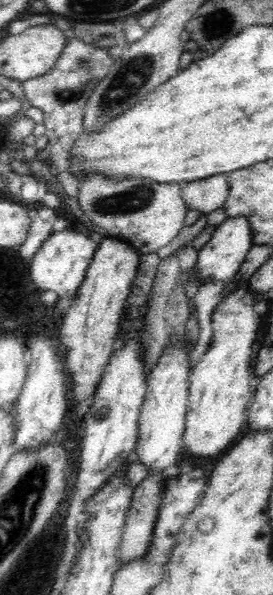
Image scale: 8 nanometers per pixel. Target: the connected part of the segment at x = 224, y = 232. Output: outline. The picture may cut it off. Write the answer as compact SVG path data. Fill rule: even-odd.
M226 217L226 219L215 227L209 241L198 250L198 264L196 264L196 274L199 282L232 282L237 276L238 270L244 264L248 251L253 247L252 225L248 217Z

